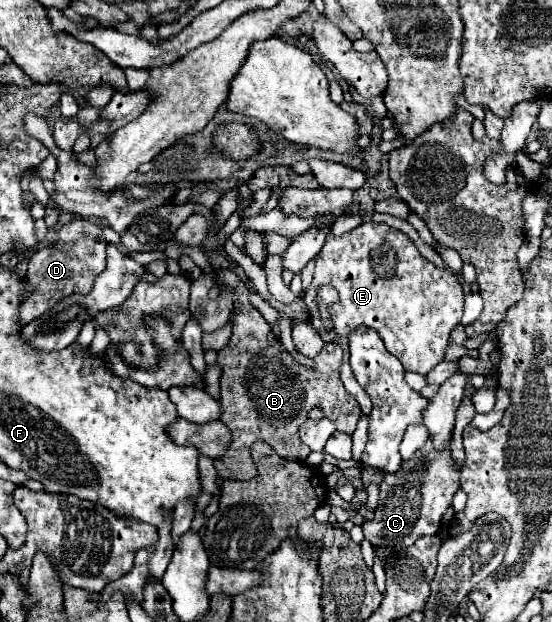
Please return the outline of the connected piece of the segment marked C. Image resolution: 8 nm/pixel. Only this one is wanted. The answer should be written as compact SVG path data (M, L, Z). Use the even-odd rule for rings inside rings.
M427 439L411 459L401 463L397 473L385 473L375 519L363 523L365 539L375 545L381 561L385 561L391 553L413 545L419 537L435 535L457 489L459 473L455 469L455 459L451 457L451 447L445 447L445 451L433 451L433 443Z

